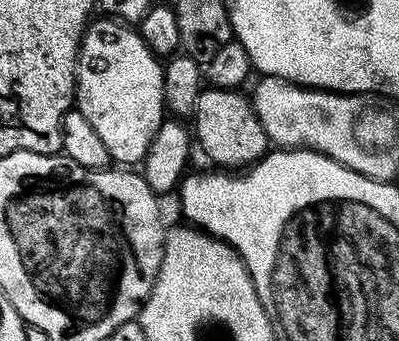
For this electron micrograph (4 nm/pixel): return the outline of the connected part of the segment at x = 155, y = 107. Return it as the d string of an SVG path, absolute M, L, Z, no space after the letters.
M107 30L103 38L107 42L101 43L96 48L92 58L83 56L77 63L77 109L87 117L89 124L93 124L97 136L101 136L101 141L105 143L105 148L109 148L111 157L116 163L139 164L149 152L149 144L159 131L159 125L165 121L163 96L165 70L160 59L138 33L123 34L120 38L115 38L114 32Z

